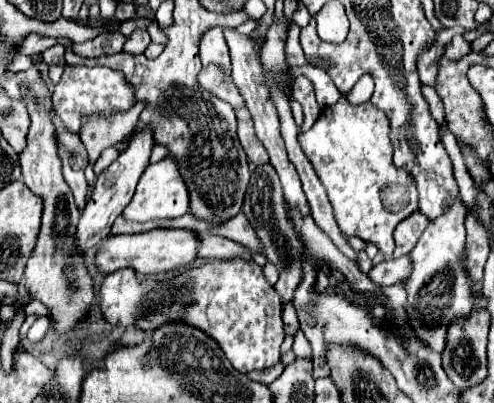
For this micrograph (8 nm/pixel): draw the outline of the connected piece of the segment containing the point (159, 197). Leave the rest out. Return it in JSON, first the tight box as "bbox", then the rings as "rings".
{"bbox":[122,157,188,221],"rings":[[[164,157],[162,161],[148,165],[142,173],[136,193],[122,215],[130,221],[156,221],[156,219],[176,219],[188,213],[188,189],[180,177],[178,165],[174,159]]]}

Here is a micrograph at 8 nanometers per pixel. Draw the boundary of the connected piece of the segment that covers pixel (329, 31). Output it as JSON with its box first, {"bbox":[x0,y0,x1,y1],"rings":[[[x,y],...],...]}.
{"bbox":[316,1,348,43],"rings":[[[340,1],[326,3],[316,15],[316,27],[320,39],[328,43],[342,43],[348,35],[348,17],[344,13],[344,7]]]}

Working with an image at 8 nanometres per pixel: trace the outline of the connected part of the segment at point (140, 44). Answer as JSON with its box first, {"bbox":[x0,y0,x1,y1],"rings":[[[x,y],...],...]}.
{"bbox":[122,29,150,55],"rings":[[[136,29],[124,43],[122,51],[130,53],[130,55],[138,55],[138,53],[144,53],[144,49],[148,47],[150,43],[150,35],[146,29]]]}

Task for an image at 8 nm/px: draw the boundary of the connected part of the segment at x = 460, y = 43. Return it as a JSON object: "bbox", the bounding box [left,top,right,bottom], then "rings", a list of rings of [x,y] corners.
{"bbox":[444,35,470,59],"rings":[[[454,35],[452,41],[444,49],[444,55],[448,59],[460,59],[460,57],[464,57],[468,53],[470,53],[470,43],[462,35]]]}

